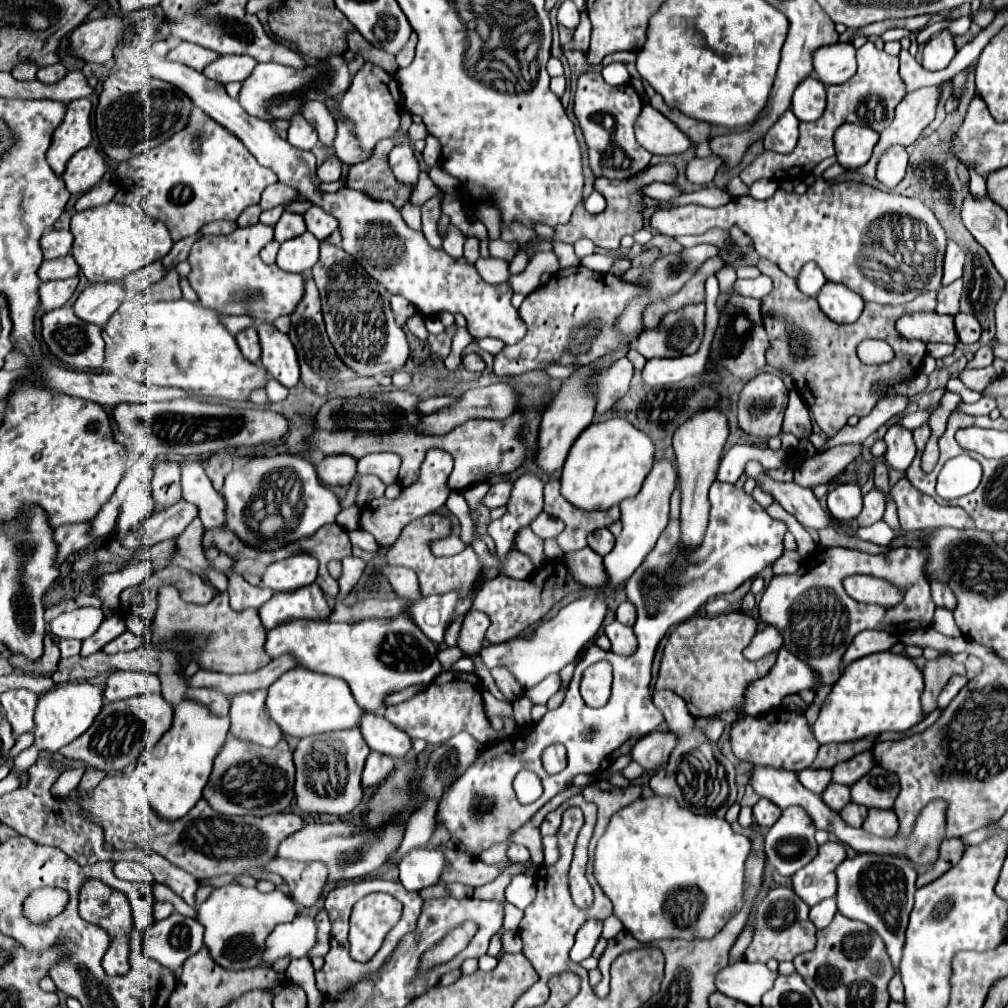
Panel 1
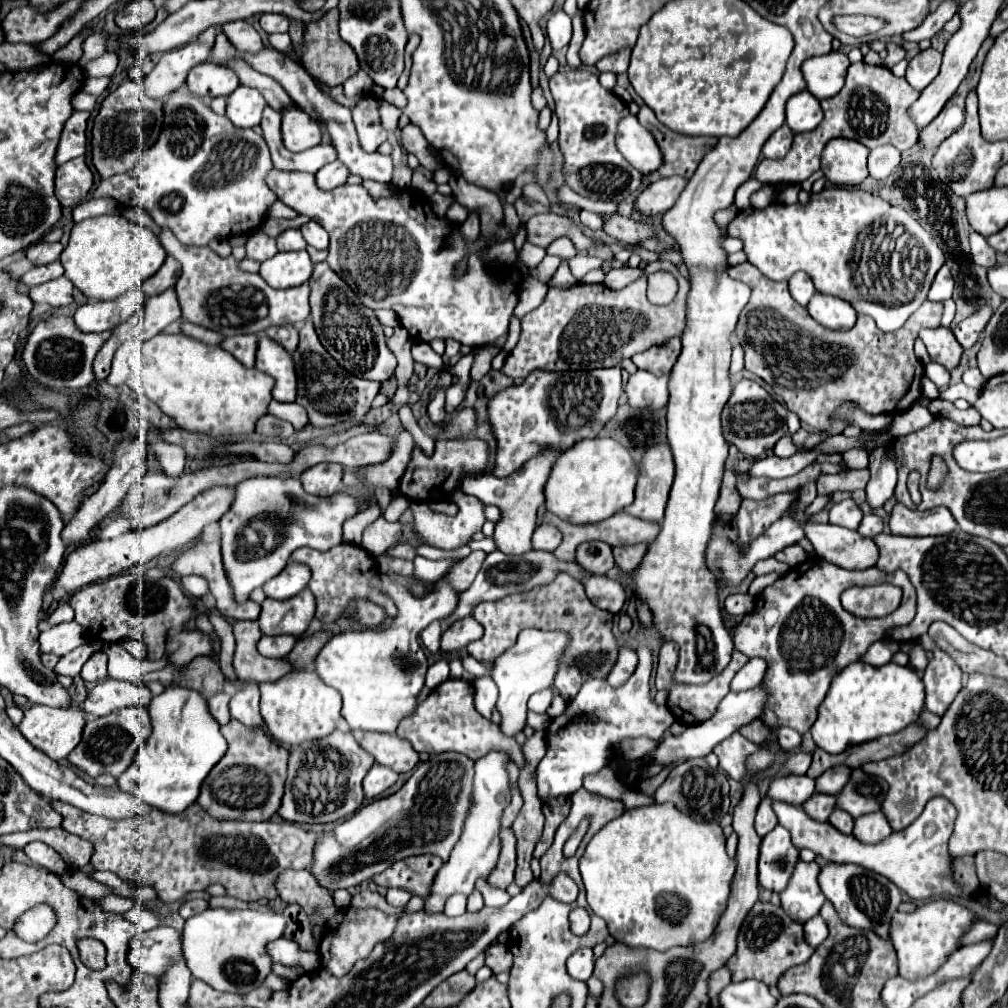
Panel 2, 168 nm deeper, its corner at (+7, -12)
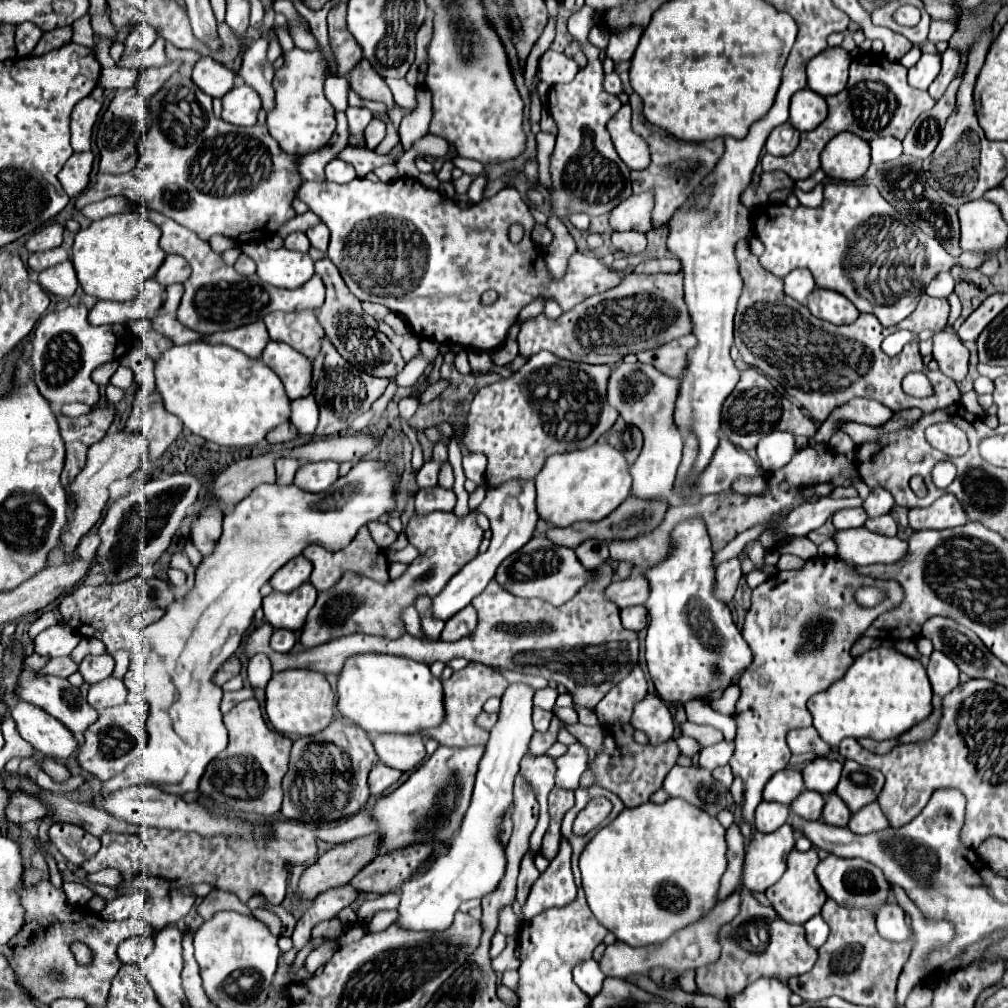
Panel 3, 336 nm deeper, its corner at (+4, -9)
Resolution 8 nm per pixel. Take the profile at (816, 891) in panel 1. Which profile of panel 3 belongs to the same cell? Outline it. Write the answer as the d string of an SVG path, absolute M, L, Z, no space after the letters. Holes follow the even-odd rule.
M810 849L810 851L806 851L806 853L800 853L800 851L792 851L790 855L788 855L788 869L786 869L786 873L782 875L782 879L778 881L778 883L774 883L768 891L766 891L766 895L768 895L768 899L770 899L770 903L772 903L772 907L778 911L778 915L782 917L782 919L786 919L788 923L806 923L810 917L814 917L814 915L818 915L820 913L820 909L822 909L822 905L826 903L826 893L822 891L822 885L818 883L818 877L816 877L816 873L814 873L814 869L816 869L816 865L820 863L820 859L818 859L818 855L816 855L816 851L814 849Z

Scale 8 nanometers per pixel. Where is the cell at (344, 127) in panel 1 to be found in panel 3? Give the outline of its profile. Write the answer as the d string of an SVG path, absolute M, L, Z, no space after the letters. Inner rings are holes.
M350 107L348 109L348 145L352 147L366 147L364 141L364 129L370 123L372 113L364 107Z

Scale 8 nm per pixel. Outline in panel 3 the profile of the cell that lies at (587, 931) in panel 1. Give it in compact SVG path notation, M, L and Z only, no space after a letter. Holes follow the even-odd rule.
M588 959L586 963L578 963L578 967L574 967L574 983L588 995L594 997L604 981L604 973L600 971L598 963L594 959Z

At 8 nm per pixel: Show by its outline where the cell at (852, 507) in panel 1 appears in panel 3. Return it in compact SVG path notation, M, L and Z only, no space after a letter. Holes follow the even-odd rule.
M854 507L854 509L842 509L836 511L832 521L836 529L852 529L852 527L862 527L866 521L866 511L862 507Z

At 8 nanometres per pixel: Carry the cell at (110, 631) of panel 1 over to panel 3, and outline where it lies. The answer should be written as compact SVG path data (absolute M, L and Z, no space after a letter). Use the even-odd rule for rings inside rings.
M70 655L62 659L48 659L48 663L42 669L44 675L58 675L58 677L70 677L74 671L78 671L78 665Z

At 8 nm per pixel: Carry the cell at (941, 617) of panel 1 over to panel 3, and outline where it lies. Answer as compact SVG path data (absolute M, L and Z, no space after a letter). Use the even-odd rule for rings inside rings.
M934 651L930 655L930 663L928 663L928 679L932 685L934 695L948 695L954 687L958 687L958 667L942 653L942 651Z

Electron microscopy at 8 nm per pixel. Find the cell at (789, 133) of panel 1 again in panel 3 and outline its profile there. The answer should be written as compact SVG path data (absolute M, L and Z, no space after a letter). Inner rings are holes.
M790 123L778 125L766 141L766 151L770 155L790 155L798 147L798 139L800 131L796 127L792 127Z

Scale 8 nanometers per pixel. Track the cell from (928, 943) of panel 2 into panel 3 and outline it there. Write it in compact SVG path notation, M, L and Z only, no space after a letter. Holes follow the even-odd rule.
M886 903L882 907L882 911L878 911L876 927L878 927L878 933L884 939L890 939L890 941L904 943L904 941L914 939L912 927L904 919L904 911L898 905L892 905L892 903Z

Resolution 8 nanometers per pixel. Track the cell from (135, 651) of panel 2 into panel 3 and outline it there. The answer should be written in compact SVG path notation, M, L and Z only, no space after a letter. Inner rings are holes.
M116 651L114 655L114 661L116 661L116 667L114 667L114 677L124 677L124 673L128 671L128 665L130 665L130 651Z

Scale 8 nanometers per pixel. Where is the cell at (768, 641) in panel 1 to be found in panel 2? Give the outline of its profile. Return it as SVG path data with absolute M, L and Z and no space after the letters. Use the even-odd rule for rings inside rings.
M751 658L743 670L739 670L739 674L733 678L731 682L731 690L733 692L743 692L743 690L751 690L753 686L759 686L763 676L765 676L767 664L761 658Z

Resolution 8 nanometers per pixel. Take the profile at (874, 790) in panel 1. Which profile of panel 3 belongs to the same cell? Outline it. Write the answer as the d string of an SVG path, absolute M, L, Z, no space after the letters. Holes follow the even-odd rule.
M846 761L836 793L850 807L850 811L858 811L874 803L882 787L884 787L884 775L878 769L870 769L854 761Z

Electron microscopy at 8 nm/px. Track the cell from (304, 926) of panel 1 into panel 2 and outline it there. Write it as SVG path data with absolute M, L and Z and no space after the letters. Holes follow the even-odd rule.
M277 938L271 942L269 954L273 958L273 962L281 962L281 964L301 964L307 972L319 968L319 954L309 954L299 950L297 942L287 940L287 938Z

